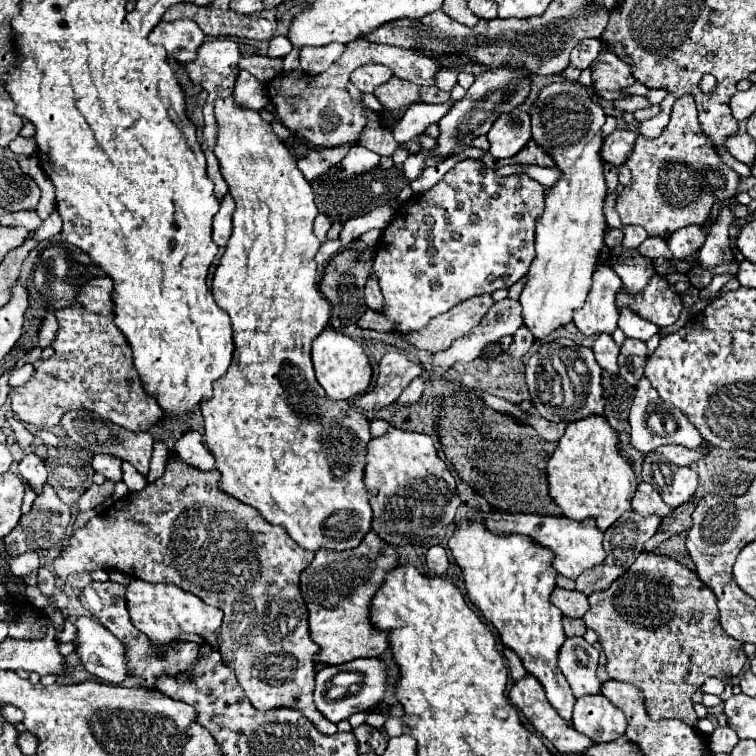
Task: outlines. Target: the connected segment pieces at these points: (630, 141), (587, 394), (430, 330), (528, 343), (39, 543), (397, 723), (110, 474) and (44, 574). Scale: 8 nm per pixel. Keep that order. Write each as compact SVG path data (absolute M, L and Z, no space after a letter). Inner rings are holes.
M613 130L605 140L603 140L603 152L601 156L605 158L607 164L611 166L621 166L627 156L633 152L637 134L631 130Z
M559 338L551 344L543 344L533 354L525 368L525 382L531 392L537 412L549 422L575 422L591 414L603 414L603 388L601 368L589 348L577 348L573 342ZM571 344L571 346L567 346Z
M489 294L475 296L451 308L449 312L433 318L421 332L407 332L407 336L401 338L415 348L427 352L441 352L449 348L453 340L465 336L473 326L477 326L485 316L485 312L491 308L491 304L493 300Z
M521 326L515 334L513 334L513 342L511 342L511 346L509 346L509 354L511 356L515 356L515 358L523 358L527 352L529 352L529 348L533 346L533 342L535 342L535 338L531 336L531 332L525 328L525 326Z
M45 484L39 494L39 510L33 508L29 514L21 516L19 524L9 536L5 536L5 548L9 556L17 556L31 550L47 550L57 546L69 526L71 512L69 506L61 502L53 486Z
M387 716L385 724L383 724L383 730L385 730L385 734L387 734L389 738L393 738L393 736L399 736L399 734L401 734L401 730L403 730L403 722L401 722L401 718Z
M97 454L97 456L93 458L93 468L95 468L105 480L117 480L117 482L121 482L121 476L123 476L121 460L117 460L115 456Z
M41 568L37 572L37 586L45 596L53 598L53 592L55 592L55 576L53 576L53 572L49 572L47 568Z

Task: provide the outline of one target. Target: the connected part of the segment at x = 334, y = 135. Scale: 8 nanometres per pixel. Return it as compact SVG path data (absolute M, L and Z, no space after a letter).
M355 40L345 46L343 60L335 60L327 72L319 76L305 74L301 80L289 76L277 76L269 82L269 94L277 108L277 116L297 138L305 140L311 146L335 148L357 142L363 128L367 126L367 114L361 104L355 104L347 92L349 74L371 60L381 60L383 64L383 44L373 44L369 40Z

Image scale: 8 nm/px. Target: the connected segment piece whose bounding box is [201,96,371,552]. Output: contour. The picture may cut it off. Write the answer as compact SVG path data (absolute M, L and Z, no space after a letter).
M233 96L229 98L217 98L215 100L215 122L217 122L217 144L213 148L221 174L229 186L229 194L235 200L235 212L233 212L233 234L227 242L227 248L219 260L219 266L215 270L215 278L211 284L211 292L219 308L223 308L233 322L233 340L235 340L235 352L233 352L233 362L227 370L227 374L215 382L213 386L213 398L201 404L201 412L205 418L205 444L209 452L215 458L215 468L221 472L219 480L219 490L227 492L229 496L235 496L247 506L253 506L269 524L283 526L287 534L305 550L317 552L321 546L331 548L331 550L349 550L359 546L363 536L371 530L371 506L369 506L369 494L365 492L363 486L363 470L365 470L365 446L371 440L369 434L369 420L363 416L361 410L357 410L353 404L345 400L329 400L323 388L319 388L319 382L315 380L315 372L311 370L311 342L315 336L319 336L327 324L329 324L329 314L331 308L327 300L319 294L317 290L317 266L313 256L317 254L321 242L313 234L313 220L317 216L317 206L313 200L313 188L309 182L303 178L301 170L297 168L295 156L289 152L285 142L281 142L271 124L265 122L257 110L245 108L235 102Z

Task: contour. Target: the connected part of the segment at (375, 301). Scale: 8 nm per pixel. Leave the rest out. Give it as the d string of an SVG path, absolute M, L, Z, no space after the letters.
M369 278L367 280L367 286L365 286L365 302L371 310L375 312L381 312L383 306L385 306L385 300L383 300L383 294L379 290L379 284L377 284L377 278Z

